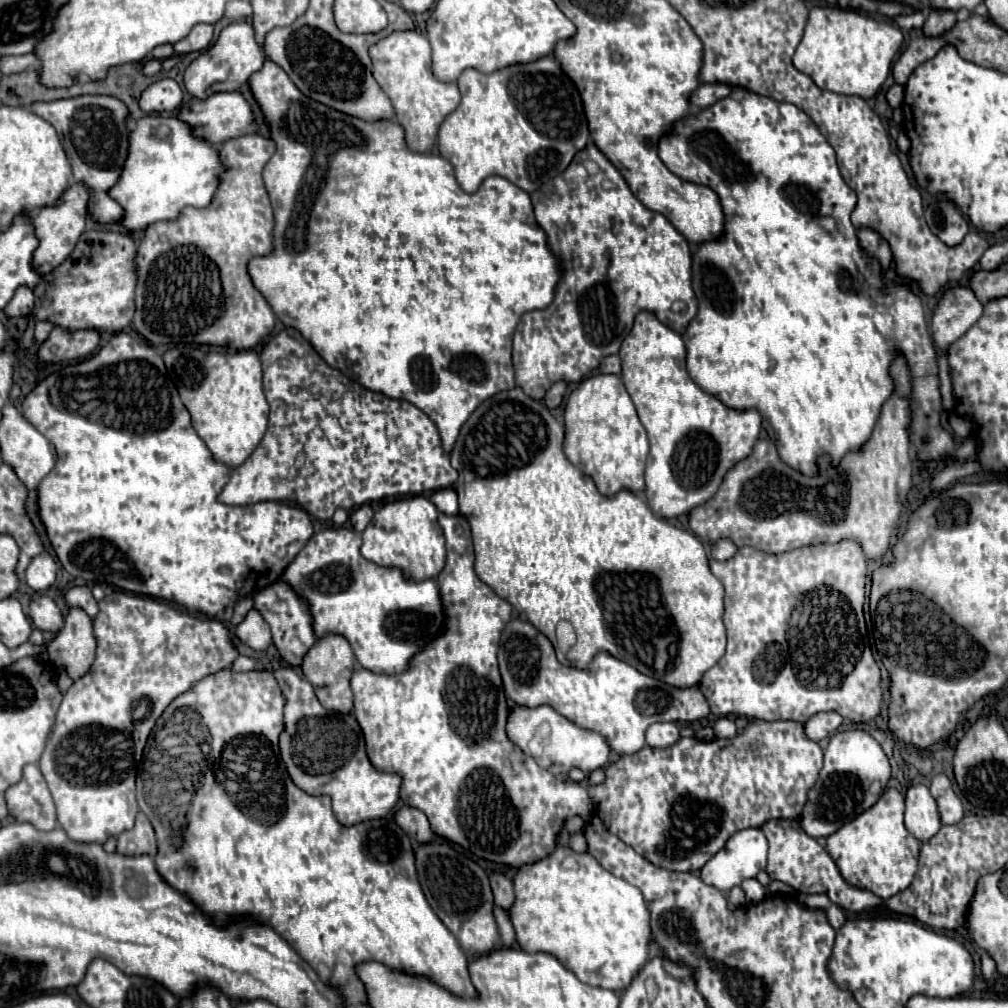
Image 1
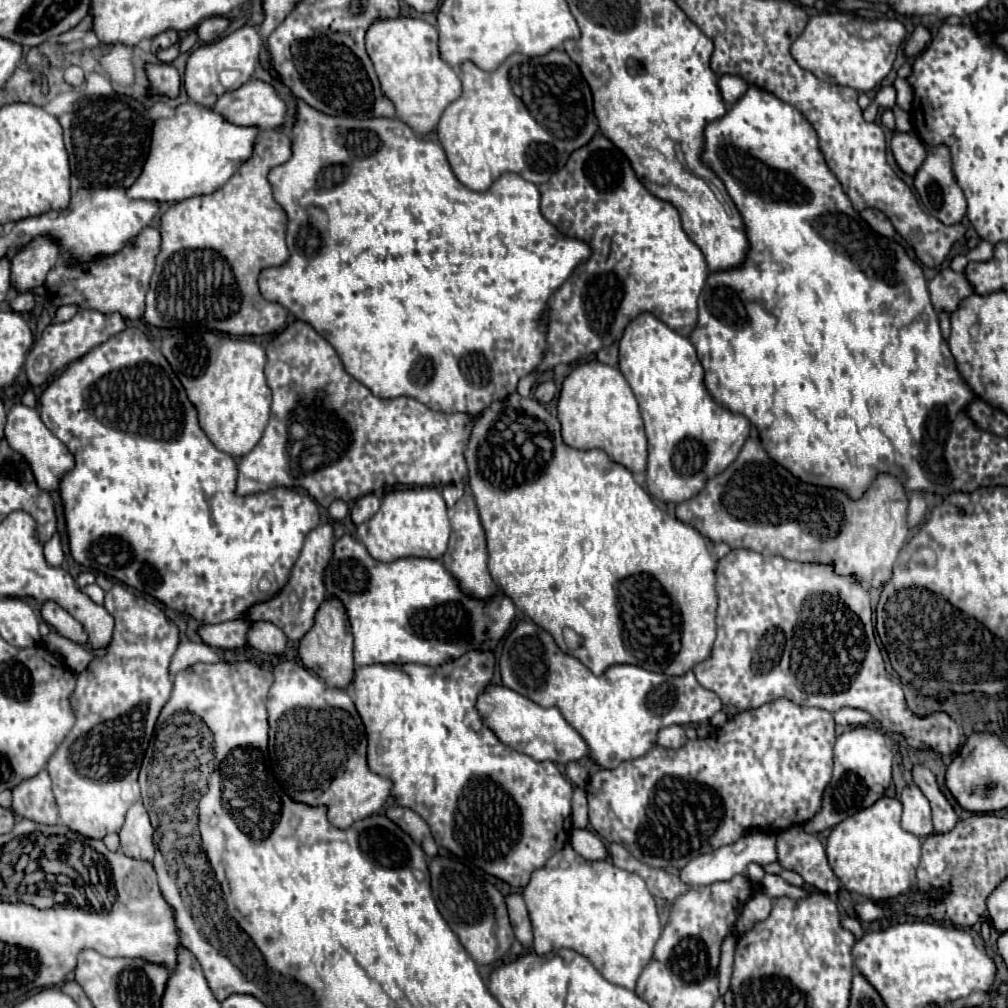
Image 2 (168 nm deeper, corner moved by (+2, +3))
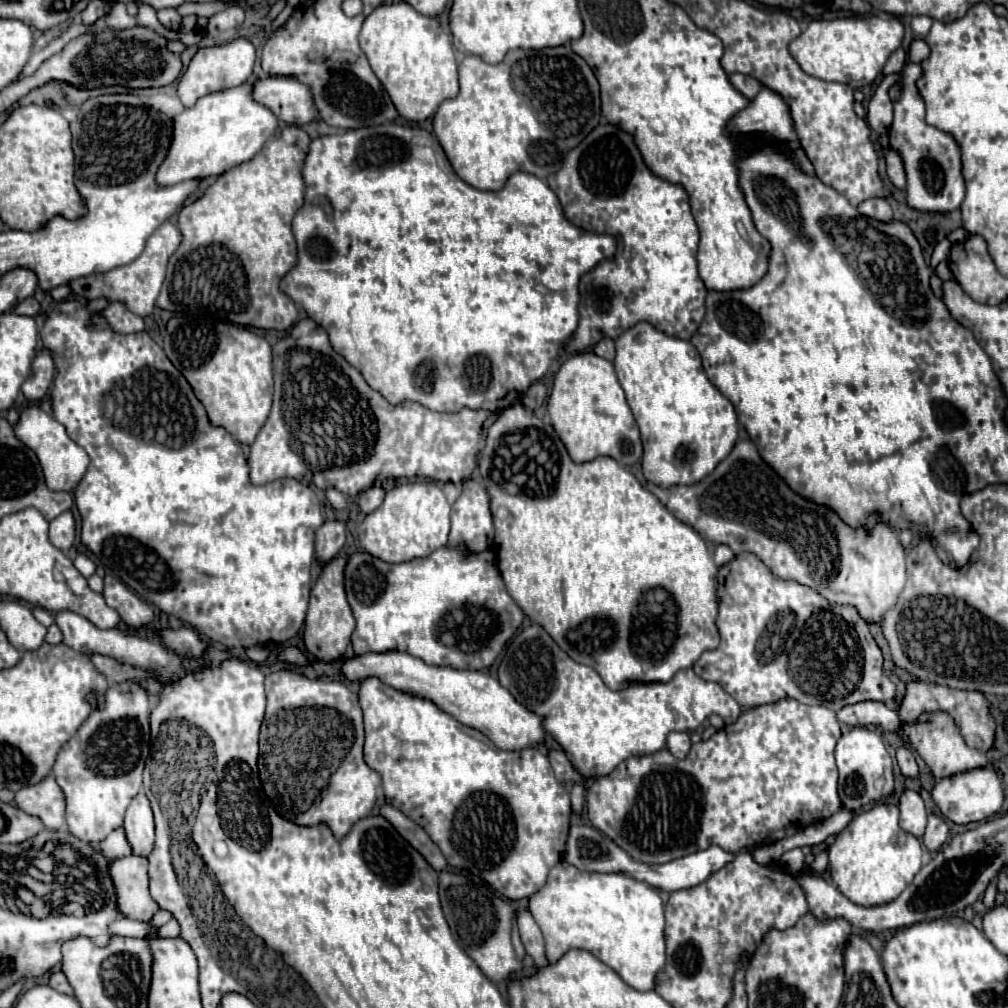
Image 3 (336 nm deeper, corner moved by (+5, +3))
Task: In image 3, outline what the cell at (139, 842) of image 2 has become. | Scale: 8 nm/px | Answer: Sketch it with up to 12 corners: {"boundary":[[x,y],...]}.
{"boundary":[[138,794],[124,816],[132,854],[148,858],[154,846],[150,802]]}

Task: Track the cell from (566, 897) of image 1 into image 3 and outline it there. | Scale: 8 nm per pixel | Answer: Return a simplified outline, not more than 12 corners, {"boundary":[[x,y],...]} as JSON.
{"boundary":[[550,870],[528,910],[548,962],[580,948],[634,990],[664,966],[664,906],[626,872]]}

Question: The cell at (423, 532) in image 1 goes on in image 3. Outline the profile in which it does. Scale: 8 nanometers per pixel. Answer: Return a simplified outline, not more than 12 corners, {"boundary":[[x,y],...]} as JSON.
{"boundary":[[436,482],[386,492],[360,546],[408,562],[446,546],[450,504]]}

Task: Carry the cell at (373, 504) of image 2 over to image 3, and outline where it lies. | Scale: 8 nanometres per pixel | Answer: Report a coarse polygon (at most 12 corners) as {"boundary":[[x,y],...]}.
{"boundary":[[368,488],[358,496],[360,514],[370,514],[384,500],[382,488]]}

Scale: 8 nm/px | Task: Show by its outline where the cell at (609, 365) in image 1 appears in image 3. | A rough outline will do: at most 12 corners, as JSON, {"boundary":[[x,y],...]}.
{"boundary":[[602,340],[594,346],[600,358],[614,360],[614,340]]}

